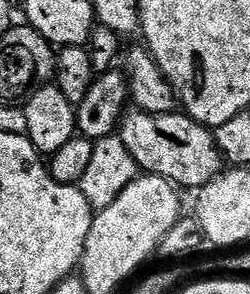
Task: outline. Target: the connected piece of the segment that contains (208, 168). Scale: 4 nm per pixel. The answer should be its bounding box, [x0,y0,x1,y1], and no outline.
[118,110,222,189]

